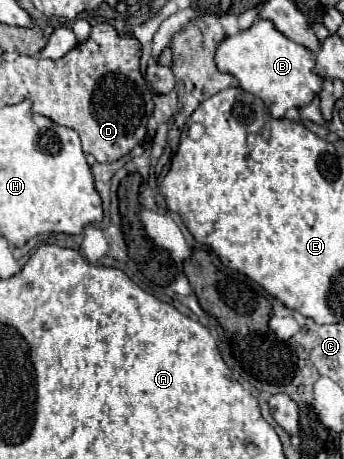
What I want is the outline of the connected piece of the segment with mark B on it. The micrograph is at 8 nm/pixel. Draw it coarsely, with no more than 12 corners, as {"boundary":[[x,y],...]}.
{"boundary":[[269,20],[227,36],[221,72],[273,118],[323,88],[315,54]]}

